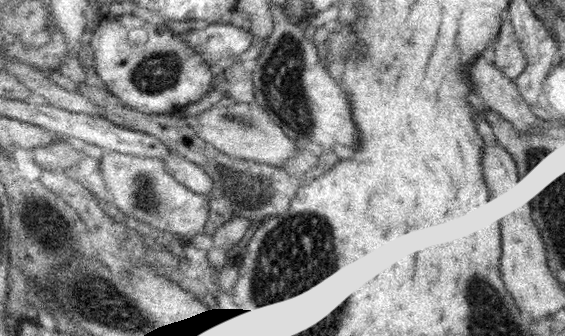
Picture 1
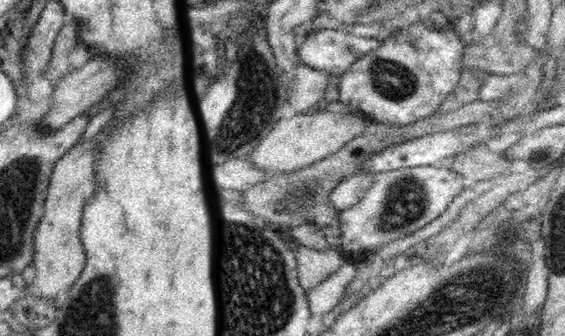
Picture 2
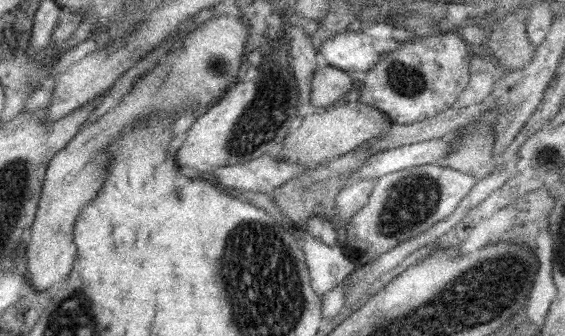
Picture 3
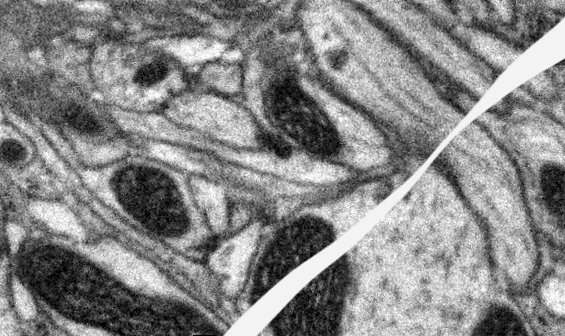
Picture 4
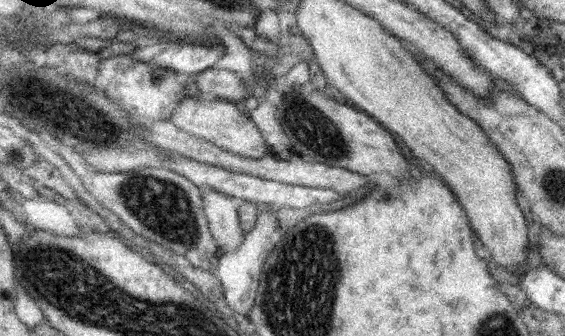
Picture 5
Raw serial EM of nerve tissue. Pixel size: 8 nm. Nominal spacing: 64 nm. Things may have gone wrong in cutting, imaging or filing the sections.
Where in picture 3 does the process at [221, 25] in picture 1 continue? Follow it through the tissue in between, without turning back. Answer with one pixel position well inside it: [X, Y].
[355, 55]

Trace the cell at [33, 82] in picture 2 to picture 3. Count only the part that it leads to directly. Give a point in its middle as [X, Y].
[48, 11]

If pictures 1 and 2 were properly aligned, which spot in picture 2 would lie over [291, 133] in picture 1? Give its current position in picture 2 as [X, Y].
[245, 148]

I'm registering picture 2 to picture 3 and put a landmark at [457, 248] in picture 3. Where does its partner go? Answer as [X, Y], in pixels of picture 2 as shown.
[449, 248]

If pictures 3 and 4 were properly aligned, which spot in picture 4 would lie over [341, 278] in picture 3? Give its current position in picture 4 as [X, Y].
[215, 270]

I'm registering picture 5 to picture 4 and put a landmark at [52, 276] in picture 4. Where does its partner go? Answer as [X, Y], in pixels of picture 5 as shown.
[55, 279]

